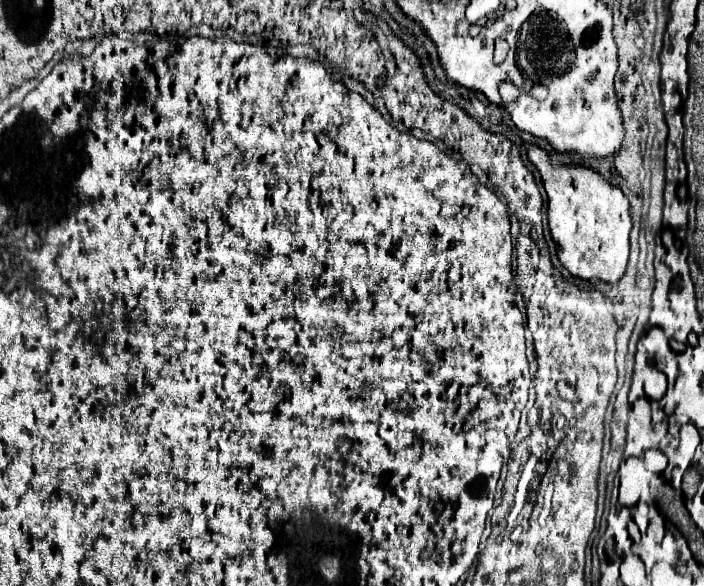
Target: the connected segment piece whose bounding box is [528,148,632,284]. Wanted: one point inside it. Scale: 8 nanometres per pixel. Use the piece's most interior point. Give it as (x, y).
(590, 220)

